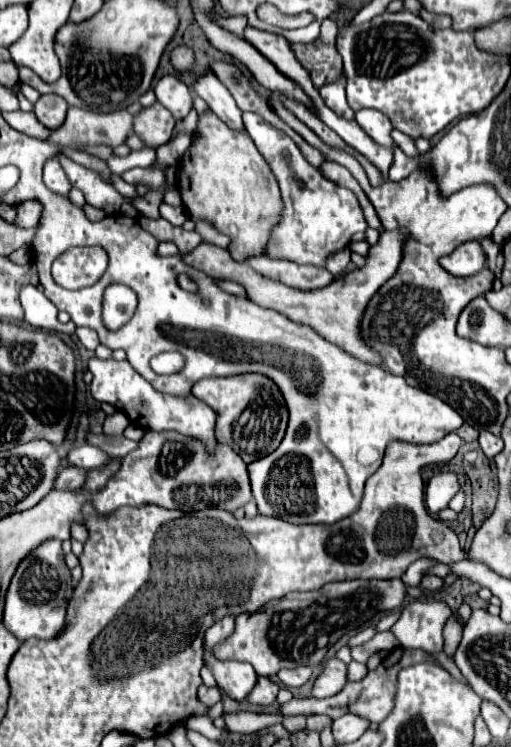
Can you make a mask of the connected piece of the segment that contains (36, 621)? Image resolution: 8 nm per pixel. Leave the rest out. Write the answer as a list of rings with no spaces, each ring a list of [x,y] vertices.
[[[60,541],[42,543],[12,577],[10,589],[6,593],[4,607],[4,625],[12,631],[20,641],[26,639],[56,639],[66,627],[66,607],[72,597],[72,579],[70,569],[64,563],[64,553],[60,549]]]

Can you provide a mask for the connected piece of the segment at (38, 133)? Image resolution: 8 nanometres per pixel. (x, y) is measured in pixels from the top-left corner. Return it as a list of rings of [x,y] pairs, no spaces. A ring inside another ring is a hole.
[[[22,110],[13,112],[2,112],[4,115],[4,121],[14,127],[16,131],[20,133],[26,133],[30,137],[36,137],[36,139],[46,139],[50,135],[50,129],[46,129],[38,119],[36,119],[35,113],[24,112]]]

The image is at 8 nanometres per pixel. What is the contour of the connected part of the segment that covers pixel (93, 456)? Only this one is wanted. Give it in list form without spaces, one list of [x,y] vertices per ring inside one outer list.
[[[82,445],[68,453],[68,461],[70,461],[70,465],[76,465],[76,467],[100,469],[100,467],[106,467],[112,461],[112,457],[108,457],[100,447]]]

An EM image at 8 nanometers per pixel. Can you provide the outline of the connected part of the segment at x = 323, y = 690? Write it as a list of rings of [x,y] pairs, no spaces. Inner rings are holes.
[[[332,657],[324,671],[318,675],[318,679],[314,681],[314,687],[312,687],[312,695],[316,699],[324,699],[324,697],[332,697],[336,695],[338,691],[342,691],[342,687],[346,685],[346,665]]]

